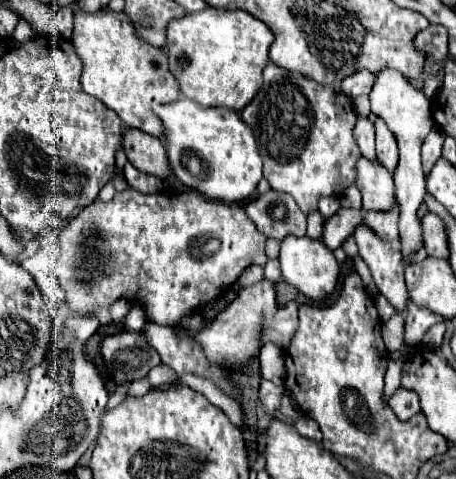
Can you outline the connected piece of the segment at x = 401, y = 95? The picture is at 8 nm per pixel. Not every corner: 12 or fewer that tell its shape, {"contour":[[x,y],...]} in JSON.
{"contour":[[394,69],[378,73],[370,107],[400,147],[394,197],[404,265],[422,247],[420,147],[430,101]]}

